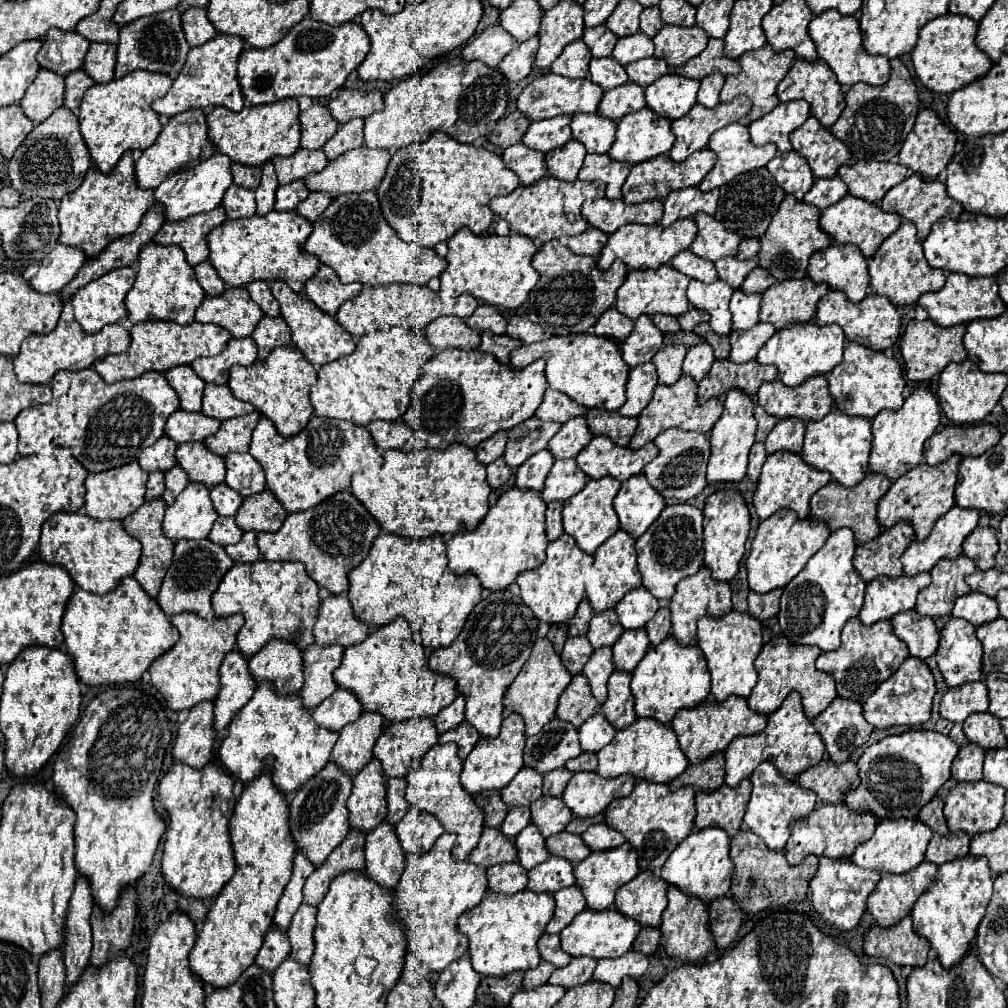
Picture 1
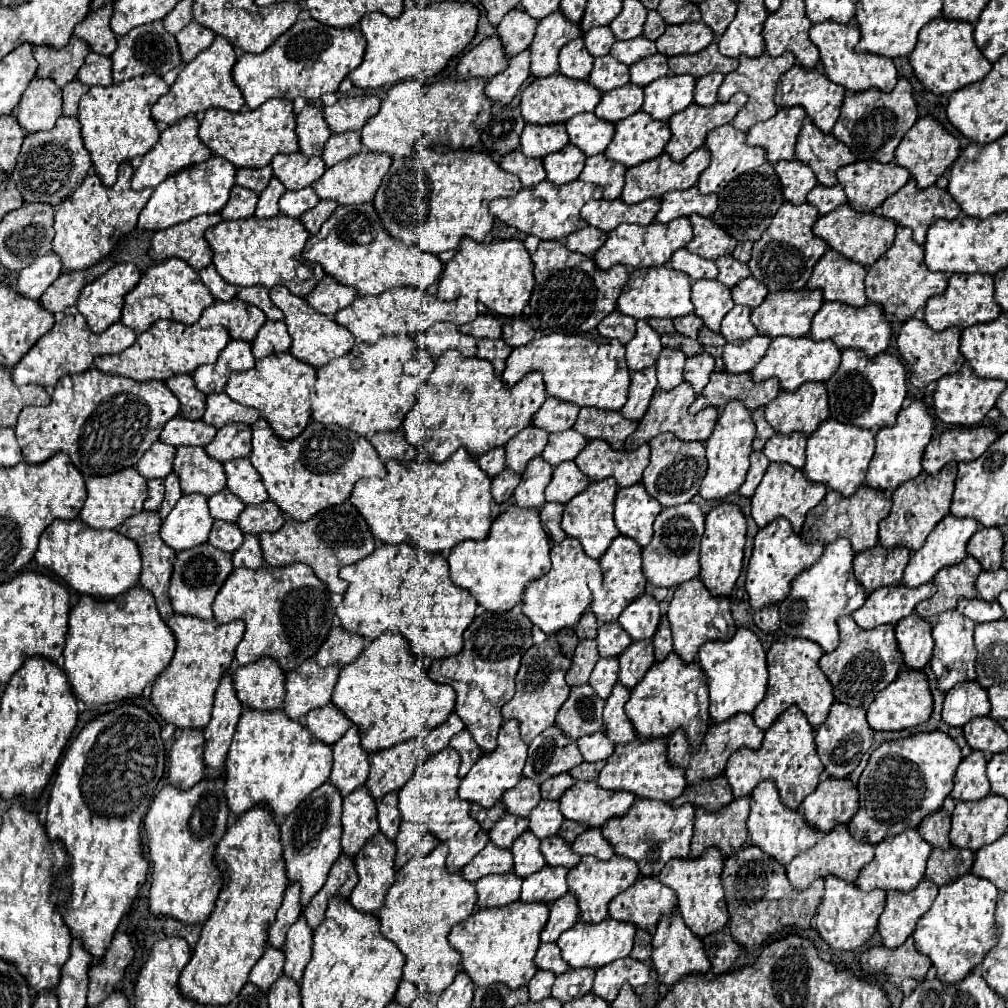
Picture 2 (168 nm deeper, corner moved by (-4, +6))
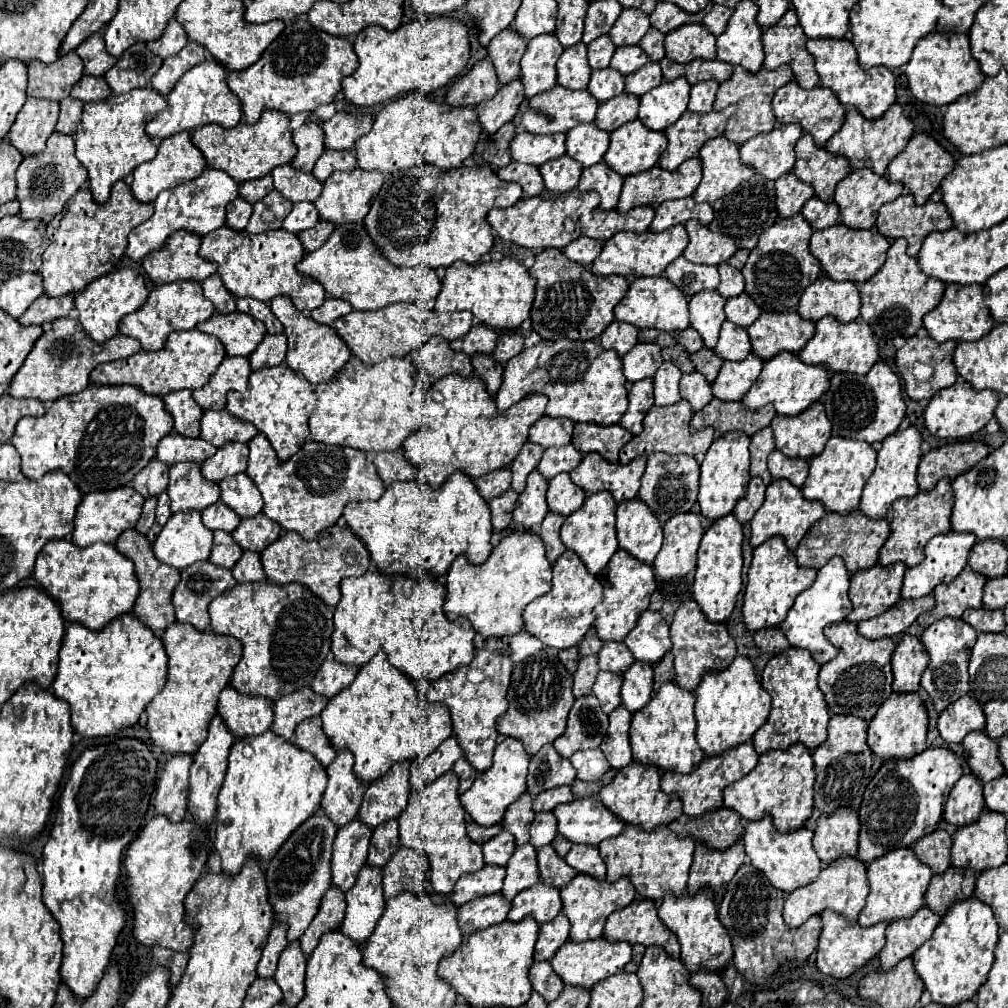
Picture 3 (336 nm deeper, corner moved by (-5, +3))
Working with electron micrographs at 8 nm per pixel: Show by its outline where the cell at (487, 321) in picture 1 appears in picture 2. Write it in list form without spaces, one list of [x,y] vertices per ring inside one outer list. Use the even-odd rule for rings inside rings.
[[[480,314],[476,320],[460,326],[464,334],[472,334],[476,338],[500,338],[502,336],[502,322],[492,314]]]

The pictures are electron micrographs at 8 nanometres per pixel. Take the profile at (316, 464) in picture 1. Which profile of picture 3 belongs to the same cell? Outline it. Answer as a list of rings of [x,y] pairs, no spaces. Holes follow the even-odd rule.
[[[261,433],[249,443],[245,473],[263,495],[263,513],[285,531],[299,533],[305,541],[313,541],[321,531],[337,523],[349,501],[375,501],[389,489],[379,479],[371,459],[361,451],[307,441],[301,451],[291,457],[291,461],[283,463],[277,459],[271,443]]]

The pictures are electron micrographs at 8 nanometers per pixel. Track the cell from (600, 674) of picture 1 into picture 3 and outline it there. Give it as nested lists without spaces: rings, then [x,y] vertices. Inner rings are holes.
[[[599,671],[597,681],[593,685],[593,695],[601,701],[601,709],[607,715],[621,705],[619,691],[621,691],[621,675],[611,675],[607,671]]]

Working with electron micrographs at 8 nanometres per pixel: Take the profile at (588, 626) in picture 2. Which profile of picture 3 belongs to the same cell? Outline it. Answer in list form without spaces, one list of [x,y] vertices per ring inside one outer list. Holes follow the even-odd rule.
[[[591,627],[591,631],[587,631],[583,643],[579,645],[579,655],[587,657],[587,655],[597,655],[599,649],[603,647],[603,641],[597,637],[597,631]]]

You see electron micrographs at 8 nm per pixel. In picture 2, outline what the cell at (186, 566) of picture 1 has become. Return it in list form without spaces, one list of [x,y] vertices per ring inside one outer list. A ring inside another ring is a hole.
[[[198,544],[190,550],[182,550],[176,554],[174,572],[170,580],[170,600],[176,614],[190,614],[202,620],[212,618],[212,602],[228,578],[228,574],[234,570],[232,566],[232,554],[224,552],[220,548],[214,548],[212,544]]]

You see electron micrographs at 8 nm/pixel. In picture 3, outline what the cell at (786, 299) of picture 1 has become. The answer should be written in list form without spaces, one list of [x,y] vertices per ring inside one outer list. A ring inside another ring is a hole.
[[[795,311],[785,315],[763,313],[749,329],[751,353],[761,361],[773,359],[781,351],[799,353],[807,341],[813,337],[815,323],[803,321]]]

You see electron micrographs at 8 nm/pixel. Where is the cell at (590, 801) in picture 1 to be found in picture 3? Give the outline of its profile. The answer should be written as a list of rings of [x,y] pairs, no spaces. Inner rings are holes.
[[[595,797],[575,799],[553,809],[557,817],[557,831],[571,843],[599,845],[603,839],[615,837],[623,831],[619,819],[611,819],[611,811]]]

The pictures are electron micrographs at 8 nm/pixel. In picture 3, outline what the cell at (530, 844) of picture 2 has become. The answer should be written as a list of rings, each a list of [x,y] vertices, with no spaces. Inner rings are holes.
[[[531,845],[517,847],[507,863],[507,875],[503,883],[503,897],[511,901],[519,891],[533,887],[539,881],[539,869],[535,859],[535,849]]]

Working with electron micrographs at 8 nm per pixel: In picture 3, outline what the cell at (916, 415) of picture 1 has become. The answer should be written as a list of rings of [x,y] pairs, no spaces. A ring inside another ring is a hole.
[[[907,427],[903,431],[893,433],[883,441],[881,451],[877,453],[877,467],[869,481],[865,483],[859,511],[869,519],[881,519],[891,509],[891,503],[899,497],[913,497],[919,493],[917,489],[917,465],[921,459],[921,435],[915,427]]]

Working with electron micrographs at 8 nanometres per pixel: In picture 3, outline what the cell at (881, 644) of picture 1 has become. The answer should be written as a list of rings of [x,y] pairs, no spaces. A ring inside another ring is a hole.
[[[835,623],[825,631],[827,641],[839,651],[839,655],[821,667],[819,671],[819,689],[825,695],[825,703],[835,715],[855,715],[865,721],[871,721],[881,707],[881,703],[893,693],[893,673],[891,673],[891,655],[895,651],[893,639],[875,639],[869,641],[857,631],[857,623]]]

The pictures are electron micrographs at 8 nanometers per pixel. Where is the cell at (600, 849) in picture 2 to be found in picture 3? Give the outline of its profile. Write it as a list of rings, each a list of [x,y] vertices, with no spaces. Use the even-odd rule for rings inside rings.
[[[573,845],[571,851],[567,853],[565,861],[583,875],[591,875],[595,879],[605,879],[605,863],[599,857],[599,849],[597,847],[579,847]]]

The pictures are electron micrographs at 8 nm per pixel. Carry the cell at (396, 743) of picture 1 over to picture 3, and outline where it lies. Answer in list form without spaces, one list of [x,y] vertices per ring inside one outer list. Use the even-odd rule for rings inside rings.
[[[399,763],[399,767],[391,767],[391,775],[387,775],[387,779],[381,779],[379,783],[371,783],[371,787],[367,787],[363,805],[357,815],[361,823],[375,829],[381,823],[397,819],[401,815],[401,811],[407,807],[411,791],[407,787],[407,779],[411,777],[409,767],[411,763]]]

